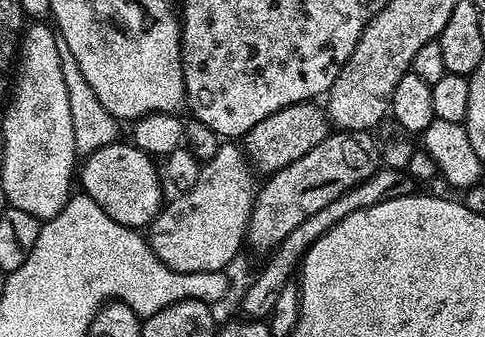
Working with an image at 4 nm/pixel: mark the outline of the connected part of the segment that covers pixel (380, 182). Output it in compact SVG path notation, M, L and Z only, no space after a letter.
M380 167L369 179L365 179L349 191L345 191L345 195L337 195L337 199L333 199L333 203L328 203L326 207L313 211L313 215L309 215L309 219L305 219L305 223L293 227L293 231L289 231L289 235L285 235L285 239L275 246L273 252L268 256L272 257L268 259L267 266L256 275L255 282L244 291L243 298L239 301L239 309L243 312L240 314L247 319L270 317L273 306L277 304L277 295L281 295L281 287L285 287L292 280L307 248L321 235L325 235L325 231L337 227L337 223L341 223L341 219L345 219L345 215L353 215L353 211L368 209L377 203L385 203L385 199L412 196L416 189L417 182L407 174L406 169Z

